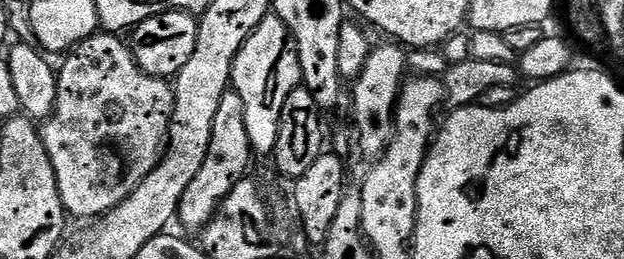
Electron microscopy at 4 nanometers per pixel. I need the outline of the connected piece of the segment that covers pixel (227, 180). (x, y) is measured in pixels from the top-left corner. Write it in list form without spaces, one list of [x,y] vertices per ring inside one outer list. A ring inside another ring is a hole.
[[[229,89],[218,104],[218,113],[214,116],[214,129],[210,129],[210,149],[206,149],[206,161],[202,161],[198,177],[194,177],[186,193],[182,193],[178,223],[193,233],[203,231],[233,185],[249,174],[248,166],[252,159],[254,160],[254,152],[250,145],[250,135],[246,133],[246,109],[242,109],[239,93],[235,89]]]

